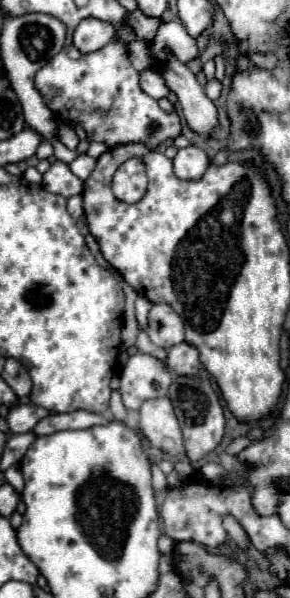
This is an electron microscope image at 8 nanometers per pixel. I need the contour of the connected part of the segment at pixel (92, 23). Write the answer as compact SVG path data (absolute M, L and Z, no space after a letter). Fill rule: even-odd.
M85 19L79 23L73 35L73 45L81 53L93 53L111 43L117 37L117 27L101 19Z

